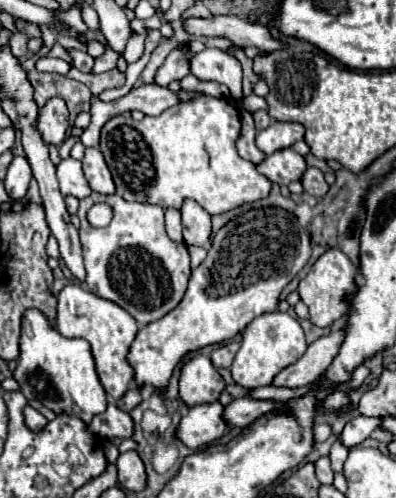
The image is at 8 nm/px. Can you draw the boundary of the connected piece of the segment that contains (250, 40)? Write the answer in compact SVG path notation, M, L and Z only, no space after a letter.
M212 16L208 20L204 18L190 18L186 20L186 30L190 34L202 34L202 36L224 36L230 38L236 46L256 46L268 52L286 48L278 40L274 40L268 32L268 28L250 24L244 18L238 16Z

